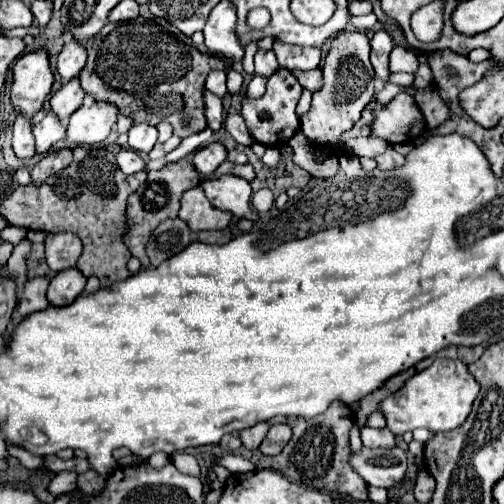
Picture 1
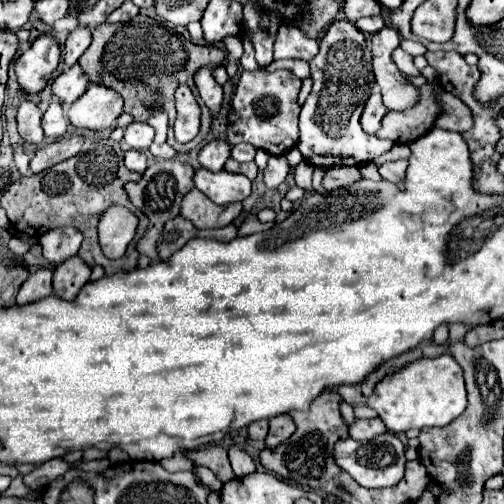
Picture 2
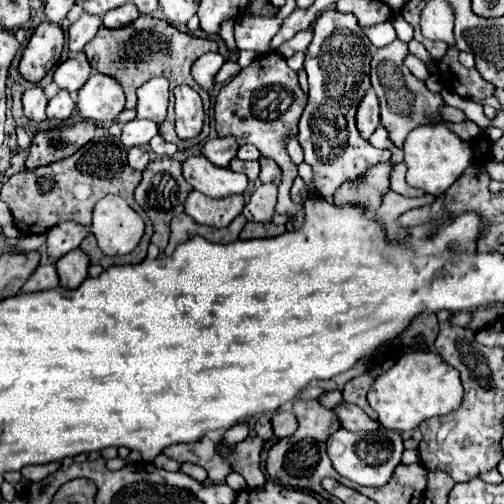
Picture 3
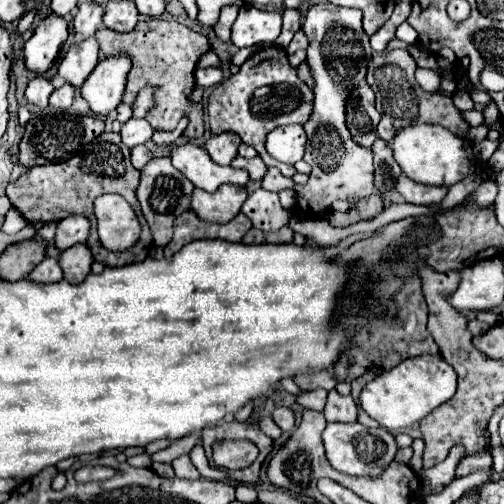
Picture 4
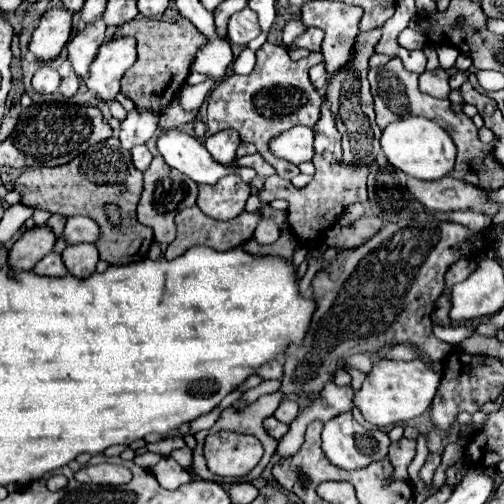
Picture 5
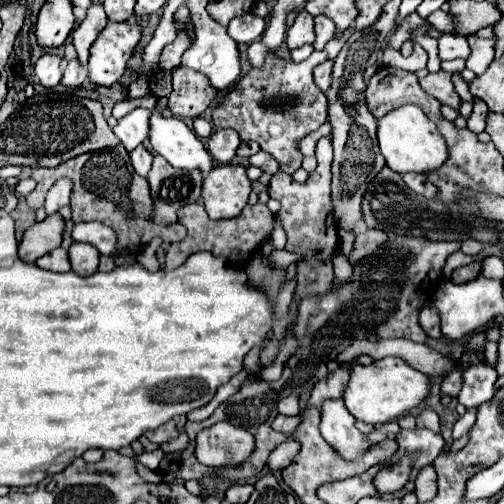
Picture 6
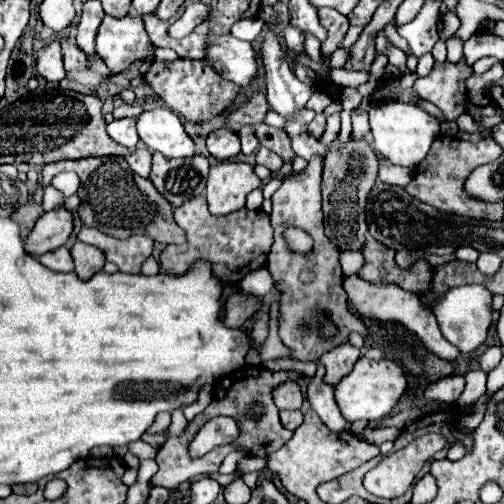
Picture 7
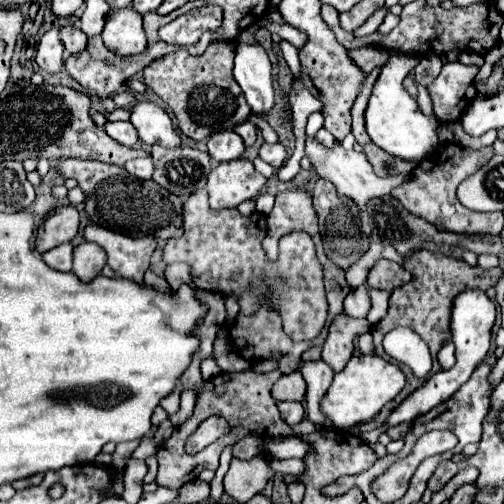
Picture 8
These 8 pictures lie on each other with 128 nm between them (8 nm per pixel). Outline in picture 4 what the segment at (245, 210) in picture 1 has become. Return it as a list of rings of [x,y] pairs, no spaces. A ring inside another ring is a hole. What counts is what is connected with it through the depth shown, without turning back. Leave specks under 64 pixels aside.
[[[192,142],[172,144],[170,160],[172,160],[172,166],[178,168],[196,188],[202,188],[206,192],[214,192],[224,182],[246,186],[250,180],[248,172],[244,170],[214,164],[208,152]]]

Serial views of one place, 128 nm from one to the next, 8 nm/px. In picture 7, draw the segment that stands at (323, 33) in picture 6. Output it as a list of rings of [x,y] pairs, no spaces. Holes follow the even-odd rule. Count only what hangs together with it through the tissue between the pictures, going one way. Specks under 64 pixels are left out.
[[[320,8],[318,16],[320,16],[322,26],[328,30],[328,38],[322,44],[320,52],[332,54],[336,48],[340,48],[340,40],[344,40],[346,32],[348,32],[348,18],[332,8]]]

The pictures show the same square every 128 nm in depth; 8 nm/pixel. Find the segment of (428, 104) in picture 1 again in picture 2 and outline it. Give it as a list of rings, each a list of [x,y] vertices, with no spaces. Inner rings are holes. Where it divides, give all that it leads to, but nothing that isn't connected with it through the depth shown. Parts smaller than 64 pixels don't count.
[[[442,92],[440,102],[444,106],[444,112],[434,122],[438,128],[454,130],[454,132],[460,132],[460,134],[464,134],[464,132],[468,132],[472,128],[472,112],[462,100],[452,96],[450,92]]]

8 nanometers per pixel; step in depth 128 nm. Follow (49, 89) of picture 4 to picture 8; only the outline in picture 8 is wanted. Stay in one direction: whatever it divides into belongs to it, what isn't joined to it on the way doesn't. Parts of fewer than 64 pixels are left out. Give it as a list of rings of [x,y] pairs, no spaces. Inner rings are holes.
[[[58,28],[48,30],[38,44],[38,52],[36,52],[36,62],[40,68],[44,68],[46,72],[60,72],[62,70],[62,62],[64,62],[64,44],[58,36]]]

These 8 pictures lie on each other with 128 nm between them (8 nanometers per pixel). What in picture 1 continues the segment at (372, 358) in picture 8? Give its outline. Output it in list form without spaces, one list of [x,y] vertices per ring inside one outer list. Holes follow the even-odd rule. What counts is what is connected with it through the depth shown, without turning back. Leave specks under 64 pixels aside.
[[[436,358],[434,364],[422,372],[416,372],[406,380],[404,388],[394,392],[394,396],[380,402],[380,412],[386,418],[386,426],[392,434],[404,434],[416,428],[428,428],[430,432],[446,432],[458,428],[472,410],[472,402],[480,386],[468,372],[466,364],[452,358]]]

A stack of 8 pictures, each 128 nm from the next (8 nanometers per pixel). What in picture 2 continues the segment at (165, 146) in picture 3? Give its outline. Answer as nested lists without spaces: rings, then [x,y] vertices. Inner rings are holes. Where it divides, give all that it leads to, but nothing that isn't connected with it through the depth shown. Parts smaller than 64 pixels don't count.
[[[156,142],[150,146],[150,152],[152,152],[156,158],[162,158],[162,160],[168,160],[168,158],[174,158],[174,156],[176,156],[174,148],[170,148],[168,144],[156,144]]]

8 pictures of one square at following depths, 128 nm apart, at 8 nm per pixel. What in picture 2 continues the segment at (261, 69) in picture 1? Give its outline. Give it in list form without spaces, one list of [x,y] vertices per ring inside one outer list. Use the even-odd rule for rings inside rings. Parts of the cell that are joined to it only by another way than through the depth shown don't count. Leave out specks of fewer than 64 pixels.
[[[260,28],[256,32],[248,32],[244,30],[242,34],[248,34],[250,40],[252,40],[252,46],[256,50],[256,62],[260,66],[268,66],[272,62],[272,46],[274,46],[274,36],[266,30],[266,28]]]

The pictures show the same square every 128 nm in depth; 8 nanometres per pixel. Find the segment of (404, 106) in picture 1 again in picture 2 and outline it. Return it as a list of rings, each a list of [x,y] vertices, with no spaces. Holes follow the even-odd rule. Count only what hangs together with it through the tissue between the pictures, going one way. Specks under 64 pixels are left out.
[[[438,84],[420,86],[418,104],[402,112],[388,112],[382,118],[382,128],[376,132],[376,136],[392,142],[413,142],[428,132],[434,126],[434,120],[442,114],[436,90]]]

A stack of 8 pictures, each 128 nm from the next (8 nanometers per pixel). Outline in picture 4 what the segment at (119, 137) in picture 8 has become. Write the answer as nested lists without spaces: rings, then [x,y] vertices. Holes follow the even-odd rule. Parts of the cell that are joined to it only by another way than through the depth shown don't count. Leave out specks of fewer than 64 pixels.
[[[128,120],[122,124],[122,130],[120,130],[120,136],[122,136],[122,142],[128,146],[128,148],[134,148],[138,144],[146,144],[154,134],[154,128],[146,122],[146,120]]]

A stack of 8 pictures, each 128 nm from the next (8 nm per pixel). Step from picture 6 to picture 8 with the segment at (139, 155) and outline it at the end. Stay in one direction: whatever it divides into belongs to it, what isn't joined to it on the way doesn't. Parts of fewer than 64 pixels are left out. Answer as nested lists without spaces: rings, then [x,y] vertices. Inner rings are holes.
[[[136,158],[136,160],[130,160],[124,168],[130,174],[134,174],[136,178],[140,178],[140,180],[150,180],[152,178],[152,172],[154,172],[152,158]]]

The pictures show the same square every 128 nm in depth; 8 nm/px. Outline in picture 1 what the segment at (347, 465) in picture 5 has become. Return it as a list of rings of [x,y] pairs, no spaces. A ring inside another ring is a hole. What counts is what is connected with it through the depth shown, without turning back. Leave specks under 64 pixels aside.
[[[362,448],[350,454],[350,464],[360,478],[378,488],[392,488],[406,476],[406,452],[394,448]]]

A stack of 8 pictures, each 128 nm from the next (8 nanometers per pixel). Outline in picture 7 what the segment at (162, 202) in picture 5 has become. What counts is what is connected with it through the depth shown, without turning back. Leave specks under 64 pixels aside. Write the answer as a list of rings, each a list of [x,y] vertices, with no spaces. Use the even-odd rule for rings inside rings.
[[[154,154],[150,180],[156,190],[172,202],[172,206],[180,206],[192,196],[200,196],[206,188],[208,178],[208,158],[192,156],[190,160],[182,158],[164,158],[162,154]]]

